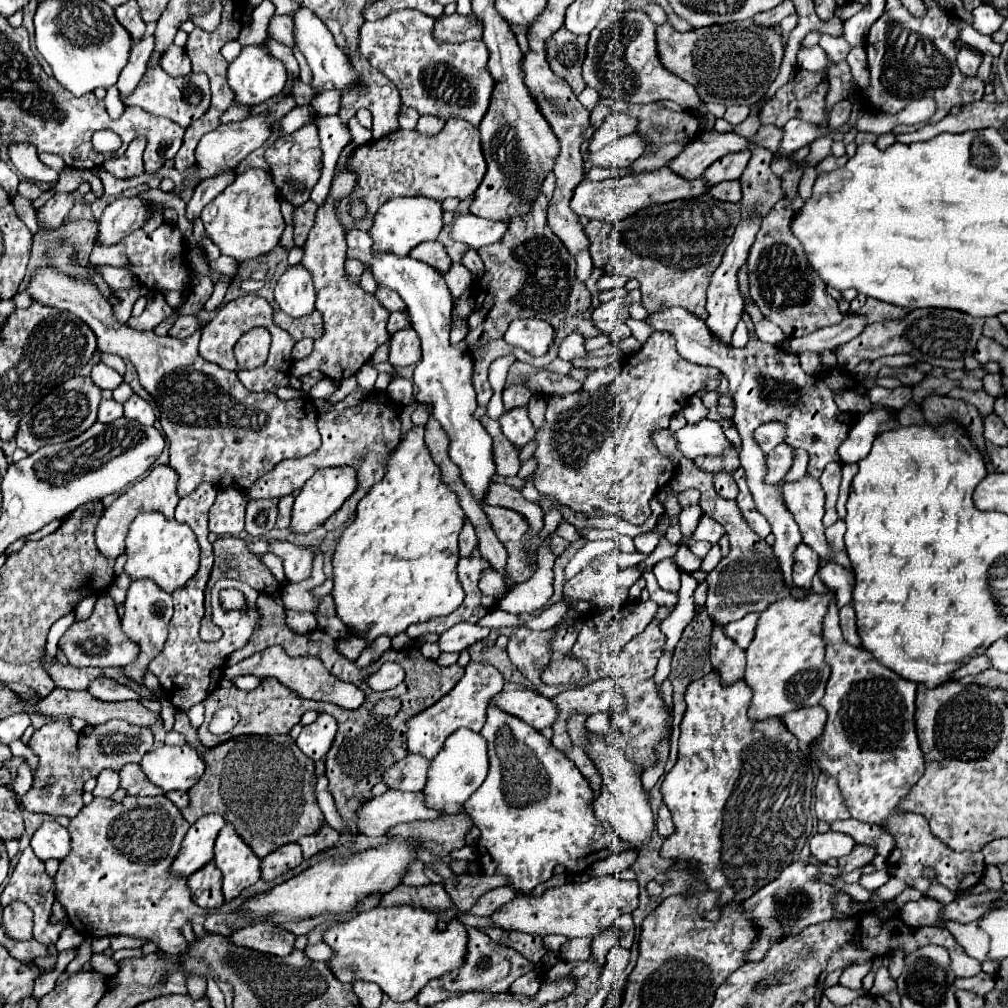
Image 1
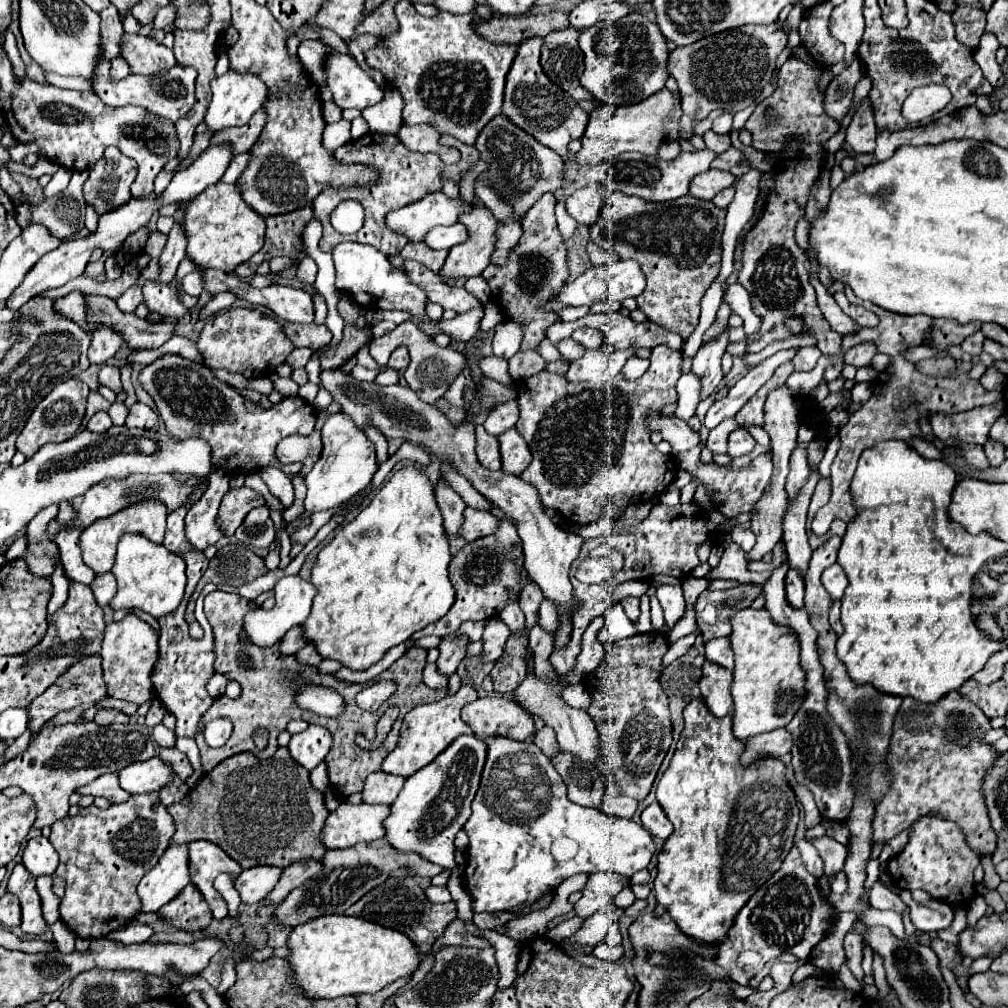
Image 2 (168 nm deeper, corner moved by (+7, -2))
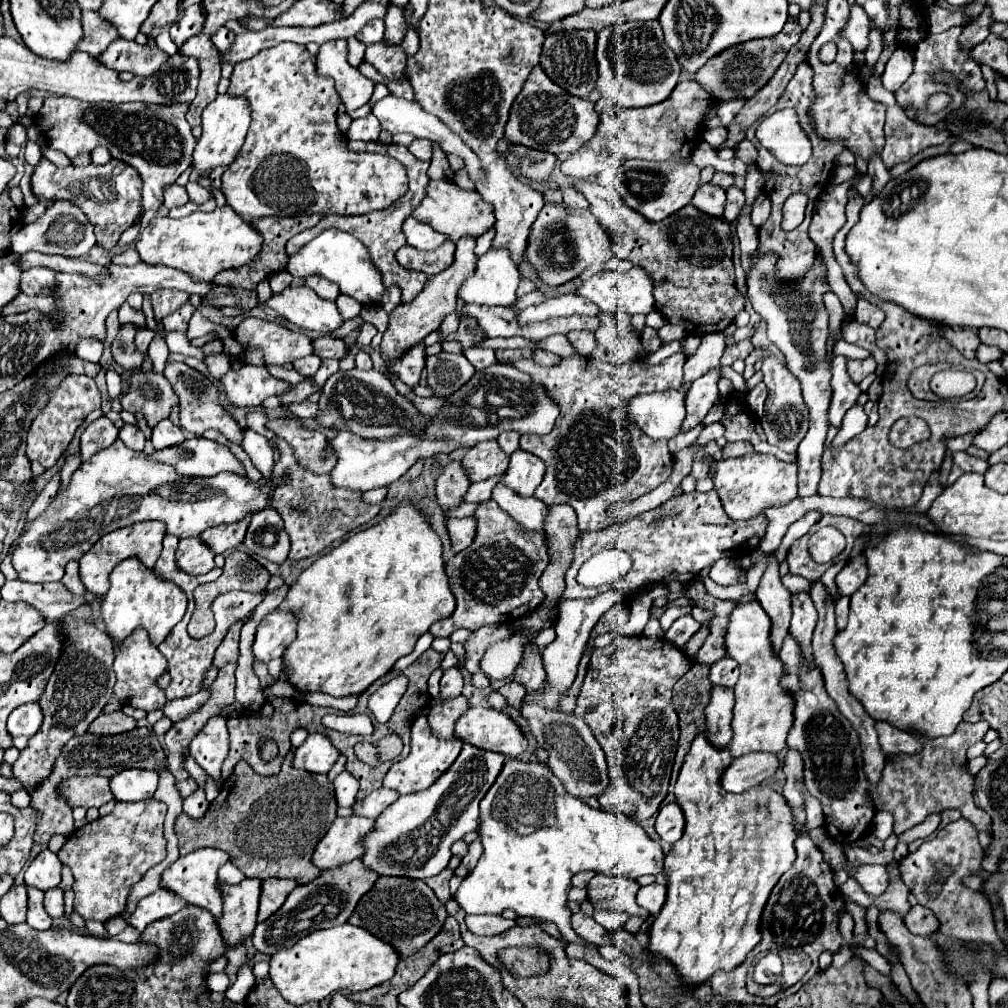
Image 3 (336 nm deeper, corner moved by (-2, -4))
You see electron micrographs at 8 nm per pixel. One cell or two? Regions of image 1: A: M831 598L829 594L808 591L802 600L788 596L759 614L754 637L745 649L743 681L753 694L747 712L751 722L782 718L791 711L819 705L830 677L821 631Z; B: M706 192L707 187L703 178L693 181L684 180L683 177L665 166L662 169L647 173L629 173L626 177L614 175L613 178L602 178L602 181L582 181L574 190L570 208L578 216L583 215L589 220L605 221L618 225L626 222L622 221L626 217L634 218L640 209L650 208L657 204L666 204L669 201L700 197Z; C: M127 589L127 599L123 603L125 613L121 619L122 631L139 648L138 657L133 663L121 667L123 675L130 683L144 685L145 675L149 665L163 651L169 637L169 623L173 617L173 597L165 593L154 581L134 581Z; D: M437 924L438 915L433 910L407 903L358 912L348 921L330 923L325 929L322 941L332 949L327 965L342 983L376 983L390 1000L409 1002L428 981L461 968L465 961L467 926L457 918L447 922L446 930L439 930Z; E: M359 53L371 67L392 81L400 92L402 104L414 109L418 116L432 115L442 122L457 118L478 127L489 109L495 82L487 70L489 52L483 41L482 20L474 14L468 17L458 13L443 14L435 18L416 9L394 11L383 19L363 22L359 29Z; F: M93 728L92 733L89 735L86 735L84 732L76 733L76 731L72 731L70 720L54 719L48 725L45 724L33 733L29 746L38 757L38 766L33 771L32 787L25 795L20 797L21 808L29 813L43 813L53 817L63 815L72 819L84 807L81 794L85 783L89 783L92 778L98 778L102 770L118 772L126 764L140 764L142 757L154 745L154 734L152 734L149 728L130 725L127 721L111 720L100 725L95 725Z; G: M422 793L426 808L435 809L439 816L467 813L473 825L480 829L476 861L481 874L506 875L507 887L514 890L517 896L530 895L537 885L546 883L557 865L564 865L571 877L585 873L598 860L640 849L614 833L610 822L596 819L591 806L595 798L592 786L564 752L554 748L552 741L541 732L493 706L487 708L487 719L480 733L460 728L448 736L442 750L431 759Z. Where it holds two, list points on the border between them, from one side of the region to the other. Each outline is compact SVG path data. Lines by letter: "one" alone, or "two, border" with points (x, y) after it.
A: one
B: one
C: one
D: one
E: two, border (437, 18), (432, 34), (440, 41), (456, 43), (469, 39), (482, 40)
F: one
G: two, border (480, 733), (486, 743), (488, 770), (485, 779), (463, 804), (465, 811)

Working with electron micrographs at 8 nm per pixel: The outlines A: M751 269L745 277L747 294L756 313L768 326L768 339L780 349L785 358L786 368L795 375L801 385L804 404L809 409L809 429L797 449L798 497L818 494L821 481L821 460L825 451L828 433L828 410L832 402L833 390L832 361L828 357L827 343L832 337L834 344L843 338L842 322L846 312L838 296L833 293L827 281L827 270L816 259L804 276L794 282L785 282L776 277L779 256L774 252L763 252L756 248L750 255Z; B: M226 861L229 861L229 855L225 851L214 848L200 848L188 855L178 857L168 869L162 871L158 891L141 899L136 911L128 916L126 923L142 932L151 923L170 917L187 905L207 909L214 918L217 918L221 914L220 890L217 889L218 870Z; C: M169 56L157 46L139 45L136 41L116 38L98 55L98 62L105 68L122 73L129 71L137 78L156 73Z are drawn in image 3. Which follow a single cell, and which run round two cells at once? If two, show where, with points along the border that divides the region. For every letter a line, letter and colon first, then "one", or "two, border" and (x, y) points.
A: two, border (830, 290), (821, 297), (829, 315), (827, 326), (831, 332), (840, 330)
B: two, border (160, 888), (166, 888), (177, 895), (185, 905)
C: one

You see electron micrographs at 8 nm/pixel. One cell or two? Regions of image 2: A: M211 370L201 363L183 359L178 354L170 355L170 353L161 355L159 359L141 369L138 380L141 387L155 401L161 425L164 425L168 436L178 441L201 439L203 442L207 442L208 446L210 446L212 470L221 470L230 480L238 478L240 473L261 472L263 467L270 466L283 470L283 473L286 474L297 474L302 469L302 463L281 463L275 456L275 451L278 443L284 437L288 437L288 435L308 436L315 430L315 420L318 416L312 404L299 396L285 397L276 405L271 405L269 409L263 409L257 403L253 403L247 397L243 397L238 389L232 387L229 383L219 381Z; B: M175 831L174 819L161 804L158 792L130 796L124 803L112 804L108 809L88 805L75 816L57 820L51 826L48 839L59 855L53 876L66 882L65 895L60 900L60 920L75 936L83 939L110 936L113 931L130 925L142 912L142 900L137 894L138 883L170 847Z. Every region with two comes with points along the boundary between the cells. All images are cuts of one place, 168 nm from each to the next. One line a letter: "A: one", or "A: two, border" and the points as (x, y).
A: one
B: one

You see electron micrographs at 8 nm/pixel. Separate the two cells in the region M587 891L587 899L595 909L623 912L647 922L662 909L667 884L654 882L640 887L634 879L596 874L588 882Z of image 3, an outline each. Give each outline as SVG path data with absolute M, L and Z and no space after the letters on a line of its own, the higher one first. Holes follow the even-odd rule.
M596 874L588 882L587 899L595 909L623 912L629 916L642 917L647 922L652 917L637 903L636 896L639 889L640 885L637 880L622 876Z
M654 882L645 887L640 887L636 899L638 905L646 909L651 917L654 917L662 909L666 901L666 894L667 884Z

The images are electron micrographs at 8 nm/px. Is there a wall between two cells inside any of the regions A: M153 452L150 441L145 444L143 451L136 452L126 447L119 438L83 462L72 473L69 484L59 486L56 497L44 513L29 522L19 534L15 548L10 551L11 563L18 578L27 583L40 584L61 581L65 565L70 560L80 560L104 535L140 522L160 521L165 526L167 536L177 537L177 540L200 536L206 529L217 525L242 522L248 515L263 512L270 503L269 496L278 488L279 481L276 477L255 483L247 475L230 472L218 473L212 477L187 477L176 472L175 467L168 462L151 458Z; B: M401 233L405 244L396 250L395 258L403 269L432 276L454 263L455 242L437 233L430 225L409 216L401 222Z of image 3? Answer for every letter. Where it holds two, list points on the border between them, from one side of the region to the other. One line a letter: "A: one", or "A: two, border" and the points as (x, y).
A: one
B: two, border (448, 241), (444, 240), (435, 248), (430, 249), (419, 249), (407, 243), (405, 244)

